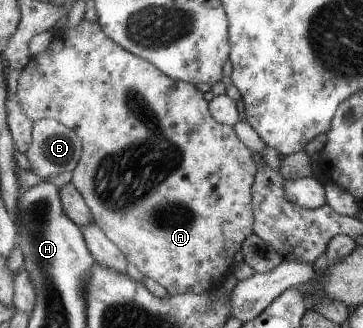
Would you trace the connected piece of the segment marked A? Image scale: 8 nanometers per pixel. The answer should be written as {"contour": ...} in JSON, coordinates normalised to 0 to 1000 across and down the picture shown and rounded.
{"contour":[[[229,58],[223,64],[223,76],[212,76],[207,88],[190,88],[190,95],[174,95],[168,110],[146,113],[146,131],[140,131],[140,143],[129,149],[129,155],[118,155],[118,162],[107,162],[107,168],[96,168],[88,174],[85,186],[74,192],[74,198],[61,210],[52,223],[50,259],[44,287],[52,299],[52,314],[58,314],[58,326],[63,326],[63,338],[74,345],[74,351],[94,369],[107,369],[124,360],[140,360],[152,369],[168,372],[174,381],[193,387],[196,393],[207,393],[212,412],[223,418],[231,430],[231,463],[223,479],[220,500],[212,503],[207,521],[198,527],[196,555],[207,561],[207,570],[218,576],[218,582],[234,601],[234,613],[240,613],[240,625],[251,631],[251,649],[256,649],[256,668],[262,668],[264,683],[289,704],[295,723],[328,753],[328,759],[350,780],[350,790],[361,805],[369,805],[380,823],[402,845],[416,845],[449,869],[449,875],[460,878],[460,887],[468,899],[499,899],[504,893],[559,893],[559,887],[592,884],[595,875],[606,869],[606,863],[617,854],[617,838],[625,838],[634,826],[642,823],[642,790],[647,790],[647,777],[653,777],[653,765],[667,765],[667,753],[672,735],[683,729],[683,723],[700,710],[700,686],[702,686],[702,655],[697,643],[697,564],[702,564],[702,549],[708,540],[708,524],[713,512],[716,491],[702,479],[702,470],[658,424],[658,412],[647,399],[645,384],[634,384],[625,378],[612,378],[598,369],[595,357],[587,357],[579,329],[579,308],[570,308],[565,296],[559,296],[559,284],[537,265],[532,253],[515,253],[512,247],[490,247],[485,250],[474,235],[466,235],[457,223],[449,223],[430,198],[421,198],[416,186],[405,186],[369,162],[361,162],[353,149],[344,149],[336,137],[328,137],[320,125],[311,125],[303,113],[295,113],[284,82],[267,64],[240,64],[240,58]]]}

